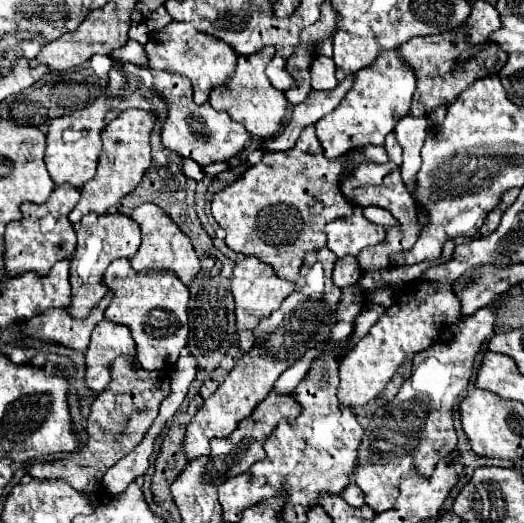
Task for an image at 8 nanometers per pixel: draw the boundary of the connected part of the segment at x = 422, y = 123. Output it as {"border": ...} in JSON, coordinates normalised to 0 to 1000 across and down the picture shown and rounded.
{"border":[[[775,220],[771,228],[760,231],[760,239],[752,247],[756,266],[771,285],[771,293],[767,293],[767,342],[782,365],[786,365],[786,335],[794,335],[794,327],[802,323],[802,285],[805,285],[813,258],[817,258],[817,239],[821,239],[817,224]]]}

